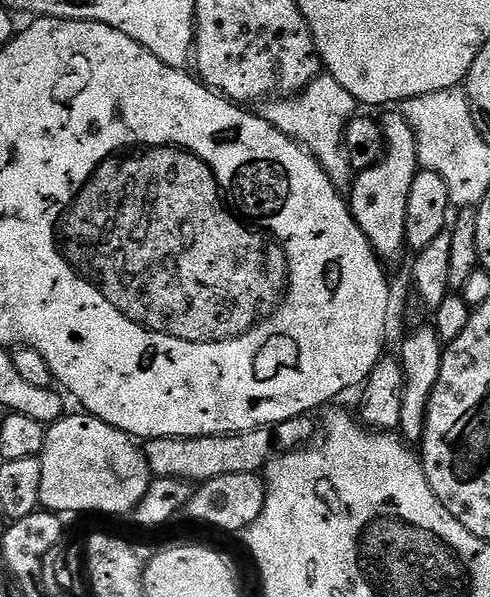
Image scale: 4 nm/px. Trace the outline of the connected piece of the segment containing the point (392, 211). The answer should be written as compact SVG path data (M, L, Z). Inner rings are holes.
M402 113L382 116L383 159L369 169L358 172L349 187L351 216L357 221L361 233L371 243L380 260L395 259L409 243L407 229L411 209L411 186L421 168L418 161L417 141L413 129Z

